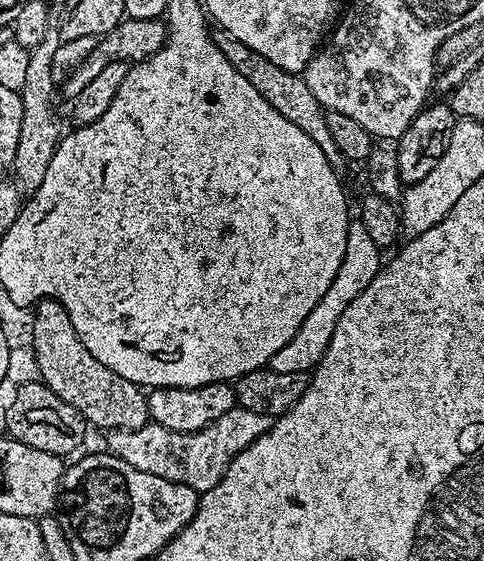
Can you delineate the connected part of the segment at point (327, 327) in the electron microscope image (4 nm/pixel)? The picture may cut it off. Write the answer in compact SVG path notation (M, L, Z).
M358 221L348 222L343 237L341 266L337 268L337 277L333 277L333 285L329 285L325 297L317 301L313 313L309 313L309 317L301 321L301 329L293 333L293 341L289 341L289 345L273 353L269 364L270 370L277 373L301 373L302 371L310 373L315 370L333 337L333 329L337 329L337 321L341 321L341 313L345 313L353 297L357 297L357 293L365 293L373 277L377 277L381 266L379 255L381 255L381 249L373 245L373 237L369 237L365 225Z

